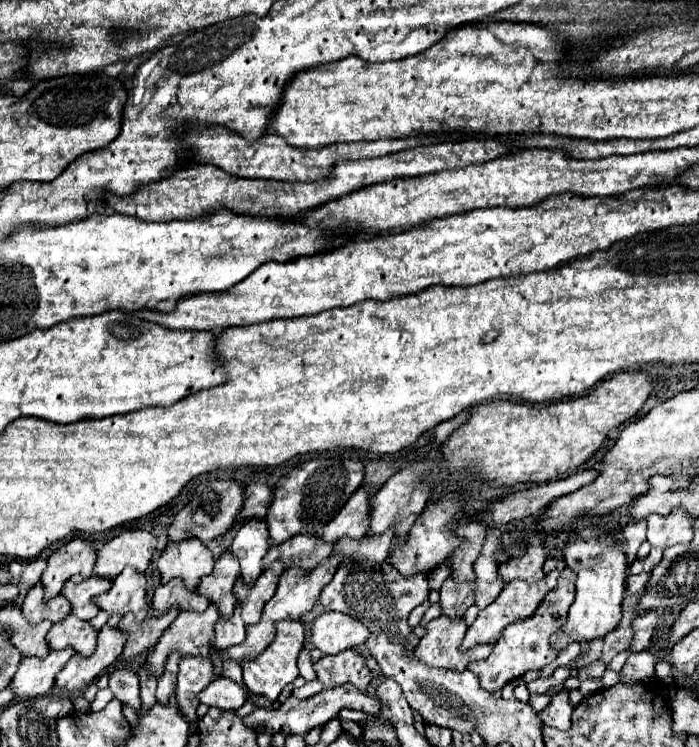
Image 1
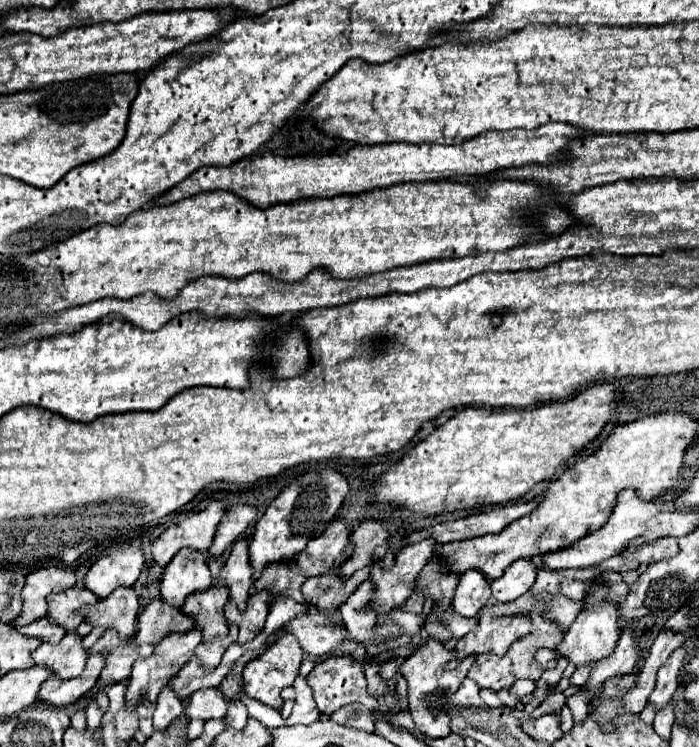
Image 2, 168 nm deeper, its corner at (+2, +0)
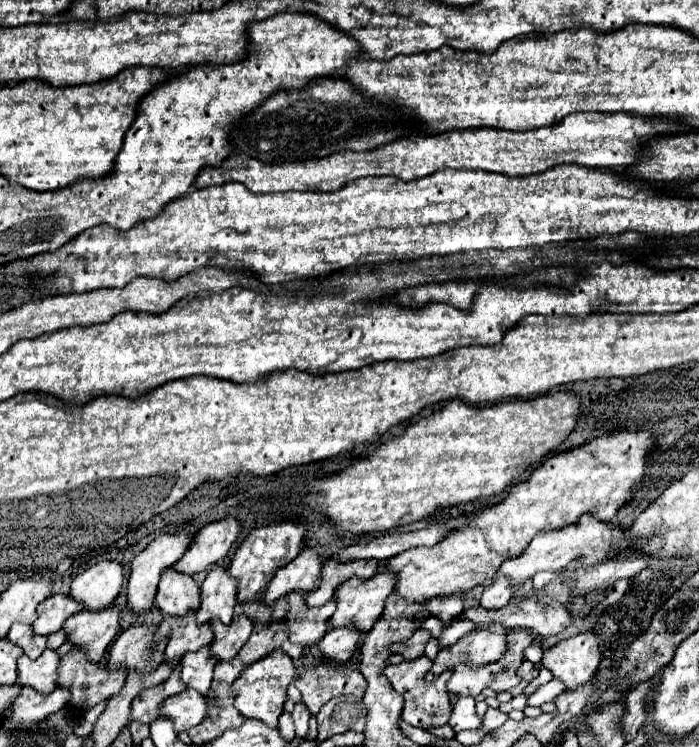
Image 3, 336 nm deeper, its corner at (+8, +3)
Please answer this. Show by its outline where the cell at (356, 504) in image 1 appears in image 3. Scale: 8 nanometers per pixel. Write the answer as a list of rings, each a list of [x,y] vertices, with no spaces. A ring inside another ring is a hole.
[[[306,548],[302,550],[288,566],[280,568],[272,582],[268,584],[262,602],[264,604],[272,604],[274,600],[278,600],[280,596],[286,596],[290,592],[312,592],[316,590],[318,582],[320,582],[320,568],[322,568],[322,560],[316,554],[316,550]]]

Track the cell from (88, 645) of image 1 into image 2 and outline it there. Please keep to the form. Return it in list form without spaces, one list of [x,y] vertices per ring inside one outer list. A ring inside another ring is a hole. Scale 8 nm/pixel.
[[[66,633],[58,645],[42,643],[32,659],[36,665],[52,667],[52,673],[60,679],[78,677],[86,665],[86,649],[82,647],[82,637],[78,633]]]

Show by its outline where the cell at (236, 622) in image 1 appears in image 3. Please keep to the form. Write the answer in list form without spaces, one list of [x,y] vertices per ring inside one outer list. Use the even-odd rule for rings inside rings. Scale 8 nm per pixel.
[[[204,646],[198,652],[188,652],[180,662],[182,666],[180,680],[186,684],[186,688],[194,688],[202,696],[206,696],[212,682],[214,664],[216,658],[210,656],[210,646]]]

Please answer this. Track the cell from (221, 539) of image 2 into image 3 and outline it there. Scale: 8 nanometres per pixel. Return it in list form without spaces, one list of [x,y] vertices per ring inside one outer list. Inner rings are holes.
[[[234,518],[212,522],[200,528],[188,552],[184,552],[184,556],[172,568],[188,576],[206,570],[208,566],[226,558],[226,554],[230,552],[232,544],[238,538],[238,532],[240,532],[240,522]]]

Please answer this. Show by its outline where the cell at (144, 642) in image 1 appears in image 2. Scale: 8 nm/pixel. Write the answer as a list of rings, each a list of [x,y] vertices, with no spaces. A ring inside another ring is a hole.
[[[106,629],[104,635],[94,643],[94,647],[88,649],[90,653],[98,651],[106,657],[106,667],[102,669],[102,675],[100,675],[102,681],[98,681],[98,685],[112,685],[118,681],[126,681],[130,677],[134,661],[140,657],[152,655],[154,649],[156,645],[138,645],[134,637],[120,641],[118,631]]]

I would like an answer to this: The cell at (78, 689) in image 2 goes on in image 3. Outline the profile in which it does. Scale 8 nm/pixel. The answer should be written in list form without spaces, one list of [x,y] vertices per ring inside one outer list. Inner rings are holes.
[[[22,688],[22,692],[14,698],[10,712],[12,720],[18,722],[20,728],[34,728],[44,722],[50,714],[62,710],[68,702],[68,688],[56,688],[52,694],[38,694],[32,688]]]

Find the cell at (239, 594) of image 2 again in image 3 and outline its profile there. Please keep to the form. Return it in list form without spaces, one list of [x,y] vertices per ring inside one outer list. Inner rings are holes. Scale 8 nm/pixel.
[[[224,568],[212,570],[200,586],[202,604],[196,612],[196,622],[206,624],[218,618],[222,624],[232,622],[232,612],[236,606],[236,582]]]

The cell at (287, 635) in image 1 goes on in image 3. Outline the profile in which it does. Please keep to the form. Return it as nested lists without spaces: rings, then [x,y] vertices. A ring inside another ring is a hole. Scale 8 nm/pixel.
[[[274,650],[266,658],[250,664],[244,668],[242,676],[232,684],[232,694],[234,694],[234,706],[244,718],[256,718],[262,720],[264,724],[278,728],[278,718],[284,712],[284,702],[286,702],[286,688],[294,680],[294,664],[288,654],[282,650]]]

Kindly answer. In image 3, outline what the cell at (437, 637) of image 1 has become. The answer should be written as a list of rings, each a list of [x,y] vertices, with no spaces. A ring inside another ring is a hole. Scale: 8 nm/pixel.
[[[420,656],[416,660],[410,662],[402,662],[396,666],[386,666],[384,674],[390,680],[392,688],[404,696],[404,710],[402,710],[402,720],[418,726],[418,728],[426,728],[426,726],[442,726],[448,722],[452,708],[450,708],[450,700],[448,700],[448,688],[446,688],[446,680],[450,678],[450,670],[442,672],[438,676],[438,680],[432,682],[424,682],[426,672],[432,668],[432,660],[428,660],[426,656]]]

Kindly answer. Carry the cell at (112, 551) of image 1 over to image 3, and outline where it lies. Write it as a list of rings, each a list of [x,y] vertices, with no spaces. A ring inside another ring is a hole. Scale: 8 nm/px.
[[[98,562],[72,580],[70,596],[88,610],[104,610],[118,596],[124,582],[124,570],[118,562]]]

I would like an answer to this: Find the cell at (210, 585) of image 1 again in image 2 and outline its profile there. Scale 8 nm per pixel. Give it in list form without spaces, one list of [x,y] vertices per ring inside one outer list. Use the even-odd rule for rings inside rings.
[[[214,585],[206,591],[192,593],[186,597],[182,611],[196,617],[196,627],[202,629],[204,641],[214,637],[226,637],[228,623],[224,617],[224,603],[228,601],[226,585]]]

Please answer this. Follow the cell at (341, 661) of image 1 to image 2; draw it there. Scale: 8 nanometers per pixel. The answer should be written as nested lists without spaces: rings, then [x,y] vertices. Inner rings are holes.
[[[328,657],[326,661],[318,663],[310,673],[308,673],[308,685],[314,691],[314,699],[318,703],[320,713],[334,713],[340,707],[348,703],[362,703],[368,709],[376,709],[378,701],[368,695],[366,691],[366,677],[362,665],[352,659],[352,657]]]

